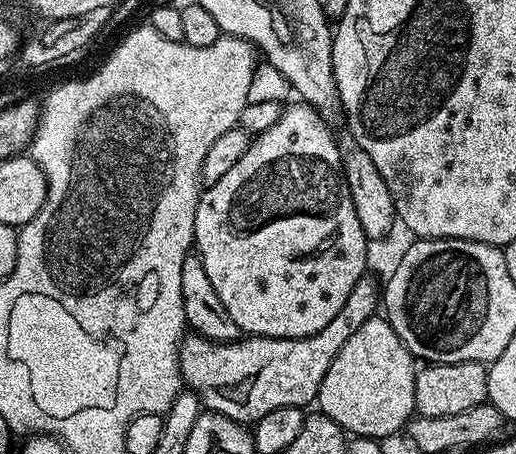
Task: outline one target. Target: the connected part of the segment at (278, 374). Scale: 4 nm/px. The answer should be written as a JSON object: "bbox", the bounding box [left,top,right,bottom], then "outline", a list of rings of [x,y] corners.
{"bbox":[178,276,380,424],"outline":[[[364,276],[352,288],[348,300],[344,300],[344,308],[332,316],[331,322],[320,332],[303,338],[255,338],[253,336],[242,336],[233,342],[216,342],[212,339],[203,338],[197,333],[191,333],[183,337],[182,345],[178,347],[178,367],[182,373],[182,381],[189,389],[193,390],[202,400],[206,410],[214,410],[218,414],[228,416],[232,420],[243,424],[253,424],[268,416],[275,408],[288,408],[289,406],[309,407],[318,397],[318,389],[328,376],[328,368],[332,368],[332,360],[348,344],[348,336],[360,328],[370,318],[375,317],[380,306],[380,286]]]}

